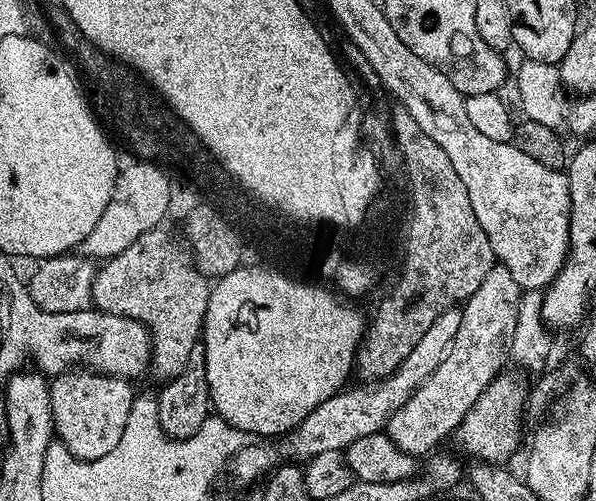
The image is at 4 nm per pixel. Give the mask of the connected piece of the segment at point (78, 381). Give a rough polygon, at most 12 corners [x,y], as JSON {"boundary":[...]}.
{"boundary":[[89,370],[49,381],[54,435],[77,460],[120,442],[135,389]]}

